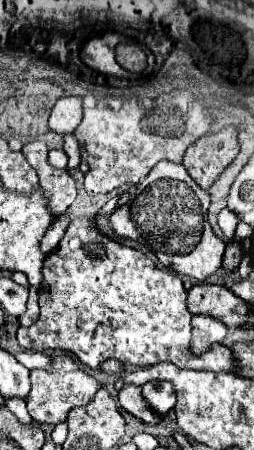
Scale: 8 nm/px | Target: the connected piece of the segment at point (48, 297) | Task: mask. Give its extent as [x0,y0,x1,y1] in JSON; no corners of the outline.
[16,220,238,374]

